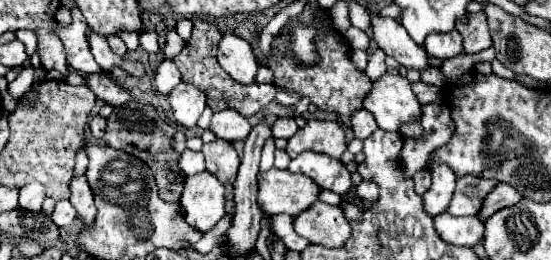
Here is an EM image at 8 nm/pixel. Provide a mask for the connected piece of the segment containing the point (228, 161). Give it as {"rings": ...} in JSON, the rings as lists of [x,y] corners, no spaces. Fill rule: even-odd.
{"rings":[[[216,139],[212,143],[206,143],[202,147],[202,153],[206,157],[206,169],[214,175],[220,175],[222,183],[228,183],[230,197],[232,197],[232,183],[234,183],[238,165],[240,165],[238,153],[232,147],[232,143],[224,141],[224,139]]]}

